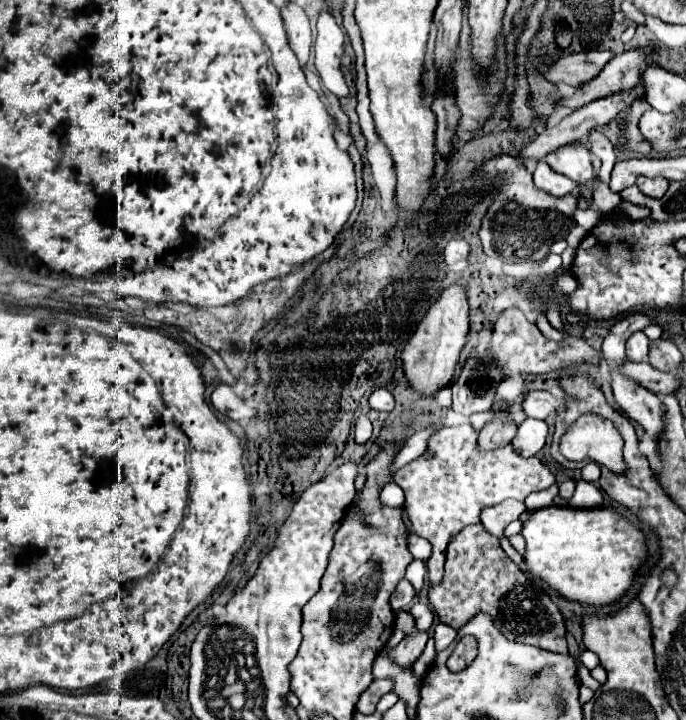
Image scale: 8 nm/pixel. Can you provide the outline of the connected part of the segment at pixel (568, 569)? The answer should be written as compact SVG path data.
M572 506L540 508L524 522L522 536L526 540L526 568L562 598L594 608L618 602L634 584L648 556L646 534L612 506L594 506L594 510Z

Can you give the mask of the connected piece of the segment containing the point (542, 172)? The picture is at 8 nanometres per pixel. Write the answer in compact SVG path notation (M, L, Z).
M544 160L538 162L532 178L538 190L552 194L552 196L566 196L578 188L578 184L572 182L570 178L564 178L562 174L556 174L554 170L550 170L550 166L546 166Z

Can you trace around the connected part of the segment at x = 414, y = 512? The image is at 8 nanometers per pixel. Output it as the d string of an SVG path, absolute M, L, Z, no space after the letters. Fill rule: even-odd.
M466 422L438 430L430 438L426 454L400 468L394 474L394 482L406 494L406 512L414 532L432 544L432 556L426 562L428 578L432 584L440 584L446 548L464 526L478 524L484 508L500 504L506 498L524 502L530 492L552 486L556 476L538 456L524 458L510 444L496 450L480 450L478 432Z

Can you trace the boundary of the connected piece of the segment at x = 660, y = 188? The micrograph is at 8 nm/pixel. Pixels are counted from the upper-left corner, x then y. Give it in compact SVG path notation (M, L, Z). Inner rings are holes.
M638 176L636 184L646 196L652 196L652 198L662 198L670 186L666 178L644 178L644 176Z

